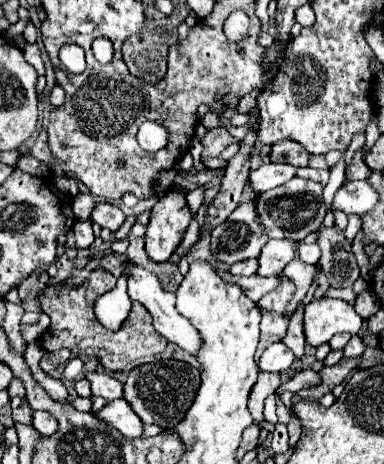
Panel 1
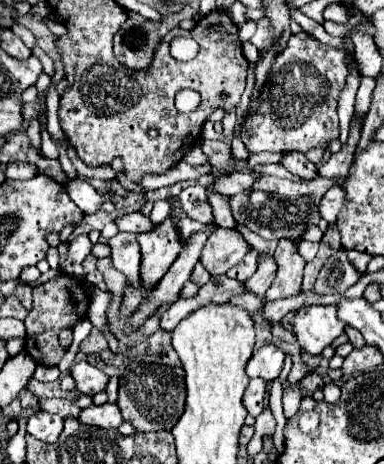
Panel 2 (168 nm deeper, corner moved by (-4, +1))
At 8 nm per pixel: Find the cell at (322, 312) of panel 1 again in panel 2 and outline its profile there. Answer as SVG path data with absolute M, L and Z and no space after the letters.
M334 305L302 307L294 313L292 331L300 347L310 355L320 355L338 335L344 333L346 323L336 317Z

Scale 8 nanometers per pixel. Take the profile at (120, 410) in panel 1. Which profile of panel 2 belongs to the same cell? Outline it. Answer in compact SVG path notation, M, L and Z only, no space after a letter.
M116 403L90 405L90 407L80 411L78 421L82 425L94 425L94 427L102 427L102 429L118 429L118 425L124 423Z

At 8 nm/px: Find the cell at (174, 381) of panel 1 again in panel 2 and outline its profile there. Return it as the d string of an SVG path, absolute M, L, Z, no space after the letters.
M132 361L120 377L116 403L124 421L128 421L136 431L170 431L170 427L174 427L176 419L182 415L184 399L186 385L182 381L182 367Z

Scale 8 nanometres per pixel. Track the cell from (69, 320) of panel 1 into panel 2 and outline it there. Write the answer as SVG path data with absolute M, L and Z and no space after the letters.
M56 275L54 279L40 283L34 287L34 303L32 311L26 315L26 347L24 351L38 363L38 365L58 365L64 357L64 349L58 345L58 331L64 327L74 327L80 319L86 317L90 297L84 291L82 283L70 279L68 275Z

